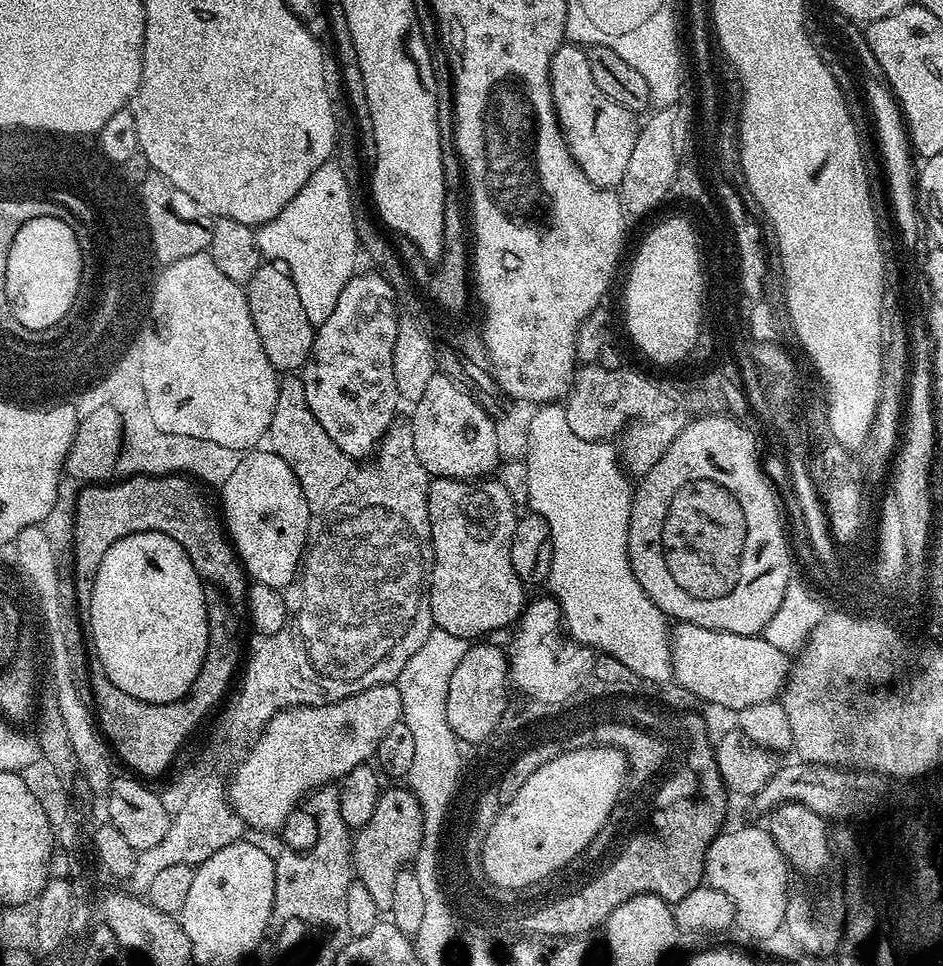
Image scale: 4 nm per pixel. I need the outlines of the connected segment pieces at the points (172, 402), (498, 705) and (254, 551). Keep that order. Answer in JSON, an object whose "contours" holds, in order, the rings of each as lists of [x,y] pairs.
{"contours":[[[[204,256],[180,263],[180,282],[184,282],[184,288],[158,287],[154,320],[144,332],[144,385],[151,405],[148,417],[154,426],[168,434],[204,439],[239,454],[247,453],[268,435],[274,406],[278,402],[278,373],[274,366],[270,366],[262,342],[258,342],[258,330],[254,330],[248,298],[241,285],[230,282],[230,278],[214,266],[212,259],[204,259]]],[[[476,642],[469,646],[466,654],[462,654],[458,666],[454,666],[454,674],[450,674],[450,690],[446,694],[446,722],[450,730],[454,730],[457,741],[465,745],[466,743],[476,744],[479,740],[481,742],[488,740],[498,725],[498,720],[502,717],[509,698],[508,658],[505,649],[495,648],[488,643],[492,642]]],[[[260,451],[241,455],[234,474],[219,489],[224,503],[222,523],[245,573],[257,584],[283,590],[295,581],[303,561],[308,546],[310,510],[294,470],[276,452]]]]}

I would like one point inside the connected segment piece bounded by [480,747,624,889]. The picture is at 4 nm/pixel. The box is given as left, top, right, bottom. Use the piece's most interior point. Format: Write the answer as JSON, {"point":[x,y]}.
{"point":[546,824]}

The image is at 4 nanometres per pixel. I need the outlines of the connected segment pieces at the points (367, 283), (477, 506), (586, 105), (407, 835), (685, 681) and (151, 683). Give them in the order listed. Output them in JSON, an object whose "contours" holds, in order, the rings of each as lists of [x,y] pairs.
{"contours":[[[[375,270],[367,271],[357,271],[350,278],[350,282],[346,282],[346,286],[342,286],[342,294],[338,294],[338,302],[334,302],[334,310],[331,312],[330,318],[326,318],[326,322],[322,322],[315,329],[312,337],[312,349],[302,369],[302,379],[306,390],[306,406],[310,406],[310,414],[314,414],[314,418],[318,418],[318,422],[322,422],[322,430],[326,430],[326,434],[330,434],[330,442],[334,442],[334,446],[338,446],[338,450],[342,450],[350,458],[361,462],[367,461],[375,453],[380,443],[380,437],[387,432],[392,421],[397,419],[396,404],[401,403],[398,386],[394,386],[394,358],[392,357],[400,325],[398,305],[392,295],[390,282],[386,282],[386,278],[382,278],[380,273]]],[[[437,476],[428,486],[428,517],[432,535],[432,570],[428,586],[428,601],[432,611],[432,623],[469,642],[488,638],[491,632],[511,629],[520,618],[526,603],[526,586],[514,574],[514,562],[510,562],[510,542],[518,519],[518,505],[506,494],[496,478],[455,480]]],[[[565,42],[554,54],[550,62],[550,90],[560,129],[564,131],[564,140],[576,164],[586,174],[586,178],[590,178],[590,182],[594,182],[599,188],[615,189],[622,182],[626,174],[626,165],[630,162],[630,153],[634,151],[638,131],[637,117],[618,102],[606,98],[602,90],[598,90],[594,82],[594,74],[590,74],[587,51],[578,44]]],[[[407,786],[401,788],[385,787],[378,798],[378,806],[374,806],[374,814],[370,817],[370,822],[362,826],[352,837],[352,871],[355,879],[362,886],[366,886],[366,891],[370,898],[374,898],[374,906],[381,910],[391,909],[394,902],[394,878],[405,867],[404,862],[411,863],[420,850],[422,839],[422,819],[420,806],[416,802],[416,796],[412,789]]],[[[676,622],[670,628],[670,674],[677,685],[688,691],[692,698],[705,700],[708,704],[717,704],[720,708],[739,710],[754,706],[758,702],[776,700],[784,681],[788,678],[789,657],[778,646],[770,646],[763,635],[747,636],[710,630],[706,626],[694,626]]],[[[142,532],[130,534],[128,537],[122,537],[121,540],[114,542],[110,550],[106,551],[105,557],[102,558],[102,564],[98,568],[97,577],[94,578],[93,600],[90,602],[90,622],[87,627],[92,631],[92,644],[96,647],[94,652],[95,659],[102,662],[110,682],[118,686],[126,694],[138,698],[142,702],[151,704],[169,704],[175,700],[180,700],[194,686],[194,678],[202,670],[202,662],[206,658],[207,652],[207,604],[209,597],[204,594],[206,589],[205,581],[200,579],[196,572],[196,567],[190,562],[186,550],[161,532]]]]}

